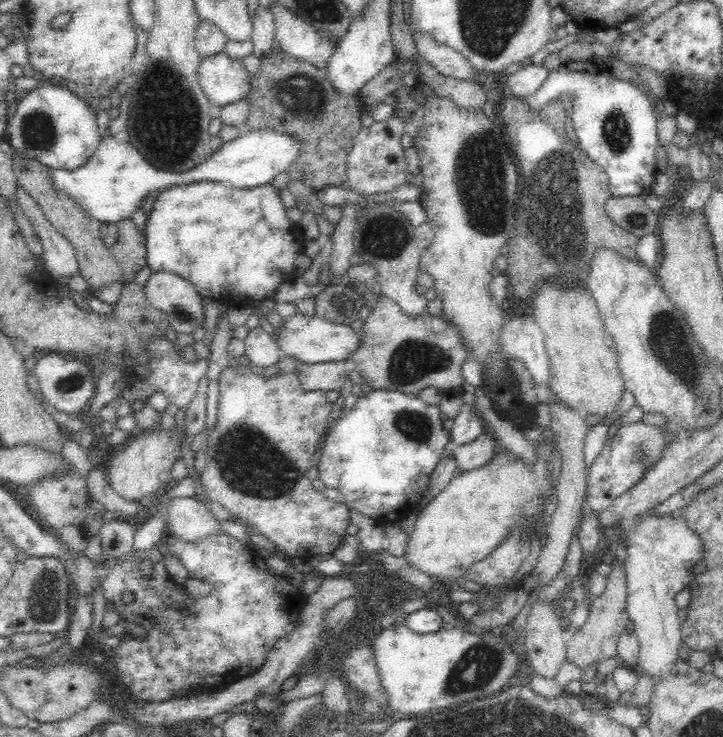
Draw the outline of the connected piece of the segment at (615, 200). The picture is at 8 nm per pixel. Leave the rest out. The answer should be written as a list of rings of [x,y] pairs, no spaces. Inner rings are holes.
[[[610,196],[604,202],[604,211],[614,224],[638,237],[656,234],[659,229],[659,213],[650,210],[639,196]]]

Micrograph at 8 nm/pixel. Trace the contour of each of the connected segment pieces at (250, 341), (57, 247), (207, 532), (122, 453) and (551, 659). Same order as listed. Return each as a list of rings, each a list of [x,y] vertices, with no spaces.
[[[261,327],[248,331],[248,337],[243,342],[245,354],[252,367],[257,370],[263,371],[281,359],[278,343]]]
[[[19,185],[16,186],[16,201],[24,216],[33,224],[42,241],[45,274],[54,281],[60,277],[81,275],[77,252],[43,215],[36,201]]]
[[[196,496],[174,497],[164,506],[168,534],[185,542],[204,540],[220,532],[220,522]]]
[[[156,427],[151,431],[136,432],[125,442],[125,447],[107,461],[109,470],[106,476],[112,489],[130,501],[145,502],[146,496],[159,489],[166,482],[172,480],[170,470],[178,458],[182,458],[182,442],[186,432],[167,430]]]
[[[535,601],[524,628],[525,651],[530,670],[544,678],[554,678],[565,660],[566,639],[553,601]]]

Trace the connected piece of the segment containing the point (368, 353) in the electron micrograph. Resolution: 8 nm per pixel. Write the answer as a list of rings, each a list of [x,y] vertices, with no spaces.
[[[379,295],[378,303],[370,310],[370,316],[362,328],[364,342],[350,356],[351,368],[358,371],[373,390],[396,390],[403,394],[418,395],[429,387],[449,390],[465,386],[460,369],[464,362],[470,359],[470,349],[466,347],[459,329],[442,314],[433,316],[426,309],[420,316],[409,316],[394,300]]]

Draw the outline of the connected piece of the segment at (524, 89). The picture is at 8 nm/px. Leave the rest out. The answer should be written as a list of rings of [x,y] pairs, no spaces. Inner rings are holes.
[[[544,61],[540,64],[526,62],[516,67],[514,73],[509,74],[506,87],[510,88],[512,96],[526,98],[542,86],[548,72]]]

